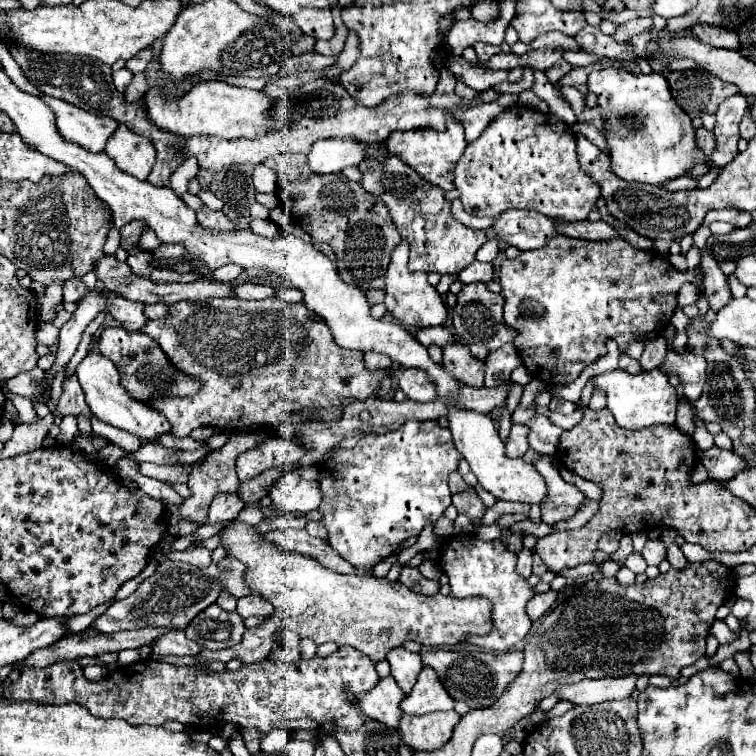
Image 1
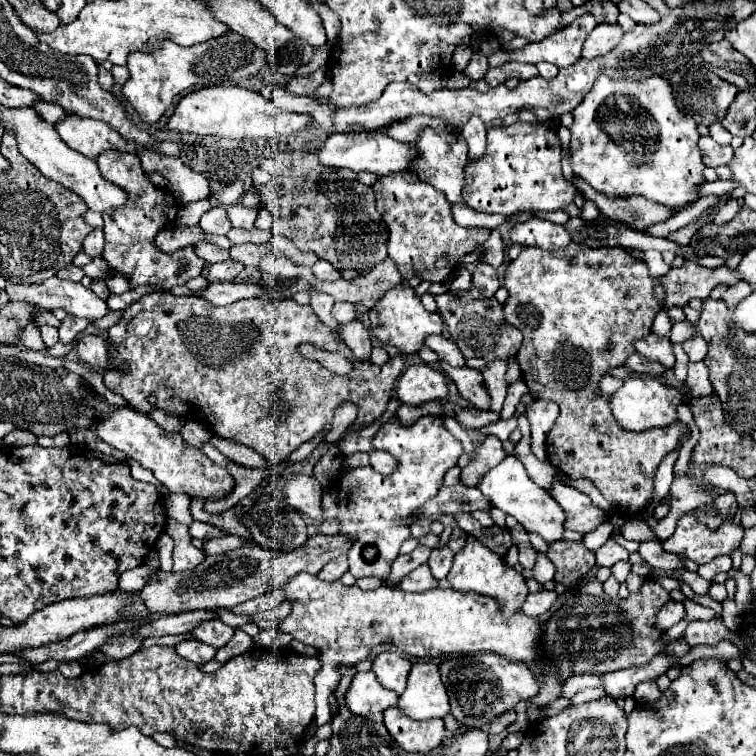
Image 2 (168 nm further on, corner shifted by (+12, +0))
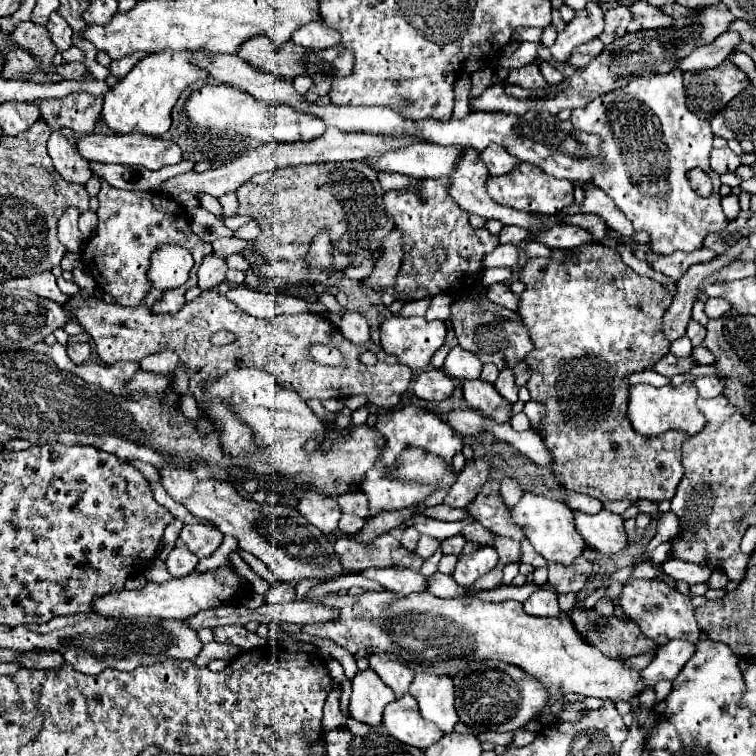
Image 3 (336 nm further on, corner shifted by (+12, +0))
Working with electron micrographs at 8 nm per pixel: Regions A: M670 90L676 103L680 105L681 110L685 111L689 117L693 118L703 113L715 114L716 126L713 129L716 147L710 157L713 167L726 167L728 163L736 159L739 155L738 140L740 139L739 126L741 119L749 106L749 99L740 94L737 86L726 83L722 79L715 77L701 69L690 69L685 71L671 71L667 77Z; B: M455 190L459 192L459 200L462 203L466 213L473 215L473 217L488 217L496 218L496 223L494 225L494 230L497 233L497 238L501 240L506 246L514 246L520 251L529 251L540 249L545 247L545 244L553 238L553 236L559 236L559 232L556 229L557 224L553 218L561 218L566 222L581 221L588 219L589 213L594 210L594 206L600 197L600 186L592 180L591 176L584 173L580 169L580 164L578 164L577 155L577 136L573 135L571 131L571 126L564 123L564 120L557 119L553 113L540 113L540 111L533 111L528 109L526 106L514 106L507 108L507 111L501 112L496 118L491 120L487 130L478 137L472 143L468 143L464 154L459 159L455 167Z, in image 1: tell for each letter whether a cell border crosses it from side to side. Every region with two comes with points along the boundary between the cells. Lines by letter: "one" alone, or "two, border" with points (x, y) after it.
A: two, border (739, 94), (736, 93), (728, 97), (717, 108), (715, 114)
B: two, border (496, 218), (504, 210), (510, 208), (528, 208), (552, 218)

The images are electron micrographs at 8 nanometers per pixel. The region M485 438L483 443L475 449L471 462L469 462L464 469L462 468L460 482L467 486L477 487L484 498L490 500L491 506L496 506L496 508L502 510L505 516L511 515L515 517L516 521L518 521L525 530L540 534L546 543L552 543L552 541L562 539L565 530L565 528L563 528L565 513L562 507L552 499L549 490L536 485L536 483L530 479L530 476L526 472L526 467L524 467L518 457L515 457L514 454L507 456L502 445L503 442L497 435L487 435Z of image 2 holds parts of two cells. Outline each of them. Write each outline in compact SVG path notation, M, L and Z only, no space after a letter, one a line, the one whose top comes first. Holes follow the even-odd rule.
M487 435L483 443L475 449L471 462L462 468L460 482L467 486L476 486L483 473L488 472L507 457L503 442L497 435Z
M514 454L508 455L501 463L483 473L475 487L481 491L484 498L490 500L491 506L502 510L505 516L515 517L525 530L540 534L546 543L563 538L565 513L562 507L552 499L549 490L536 485L530 479L526 467Z

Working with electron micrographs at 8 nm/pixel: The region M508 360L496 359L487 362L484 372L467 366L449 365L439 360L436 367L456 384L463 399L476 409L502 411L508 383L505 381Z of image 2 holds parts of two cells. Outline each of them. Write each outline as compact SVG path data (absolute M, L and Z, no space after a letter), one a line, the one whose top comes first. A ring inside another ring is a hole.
M496 359L487 362L483 372L485 390L489 396L489 411L502 411L508 383L505 381L508 360Z
M439 360L436 363L436 367L439 370L444 372L445 376L450 376L450 379L456 384L457 390L462 395L463 399L468 401L471 406L474 406L476 409L489 410L489 396L487 390L485 390L483 372L478 369L473 369L472 367L467 366L457 366L449 365L447 361Z

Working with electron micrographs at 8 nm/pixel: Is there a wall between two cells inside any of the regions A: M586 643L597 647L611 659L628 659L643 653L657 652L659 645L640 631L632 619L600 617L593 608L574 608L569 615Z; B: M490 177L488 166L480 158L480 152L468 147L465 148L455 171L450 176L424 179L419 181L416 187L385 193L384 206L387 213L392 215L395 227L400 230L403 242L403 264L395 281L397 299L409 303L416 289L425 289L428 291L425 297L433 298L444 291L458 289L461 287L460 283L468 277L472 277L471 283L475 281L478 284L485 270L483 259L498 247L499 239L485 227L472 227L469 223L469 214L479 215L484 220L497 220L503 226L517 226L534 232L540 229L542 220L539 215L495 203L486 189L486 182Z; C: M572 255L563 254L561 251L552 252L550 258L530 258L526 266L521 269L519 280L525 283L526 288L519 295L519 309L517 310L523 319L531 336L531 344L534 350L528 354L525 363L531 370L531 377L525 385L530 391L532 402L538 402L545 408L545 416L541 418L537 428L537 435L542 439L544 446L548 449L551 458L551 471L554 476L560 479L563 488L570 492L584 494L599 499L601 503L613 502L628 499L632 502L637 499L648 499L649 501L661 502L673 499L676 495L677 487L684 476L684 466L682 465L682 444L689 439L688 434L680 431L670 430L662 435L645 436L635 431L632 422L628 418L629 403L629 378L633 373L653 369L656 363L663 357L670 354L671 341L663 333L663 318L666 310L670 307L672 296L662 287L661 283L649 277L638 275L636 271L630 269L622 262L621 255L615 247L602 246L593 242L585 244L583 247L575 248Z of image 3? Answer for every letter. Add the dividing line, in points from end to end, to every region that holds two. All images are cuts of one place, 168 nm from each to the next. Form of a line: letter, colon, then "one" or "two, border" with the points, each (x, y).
A: one
B: two, border (449, 176), (448, 192), (453, 200), (468, 214)
C: one

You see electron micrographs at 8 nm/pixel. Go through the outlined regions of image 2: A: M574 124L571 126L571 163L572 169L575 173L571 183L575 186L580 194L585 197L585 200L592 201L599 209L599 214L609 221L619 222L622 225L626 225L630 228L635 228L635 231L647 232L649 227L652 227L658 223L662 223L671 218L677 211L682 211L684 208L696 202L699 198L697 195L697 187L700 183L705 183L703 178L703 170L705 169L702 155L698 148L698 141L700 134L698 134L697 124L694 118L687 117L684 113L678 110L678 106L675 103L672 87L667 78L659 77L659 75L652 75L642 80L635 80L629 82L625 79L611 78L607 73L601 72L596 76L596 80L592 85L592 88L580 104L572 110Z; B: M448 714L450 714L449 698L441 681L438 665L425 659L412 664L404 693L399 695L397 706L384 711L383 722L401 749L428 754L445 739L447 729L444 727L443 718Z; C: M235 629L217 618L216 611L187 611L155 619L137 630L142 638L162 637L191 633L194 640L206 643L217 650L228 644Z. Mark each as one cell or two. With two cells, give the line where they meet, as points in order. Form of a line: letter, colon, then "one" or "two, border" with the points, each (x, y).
A: two, border (575, 176), (581, 176), (605, 194), (641, 194), (649, 200), (674, 208), (685, 206)
B: two, border (397, 705), (397, 708), (409, 718), (442, 718)
C: two, border (216, 618), (212, 617), (198, 622), (191, 629), (191, 632)

